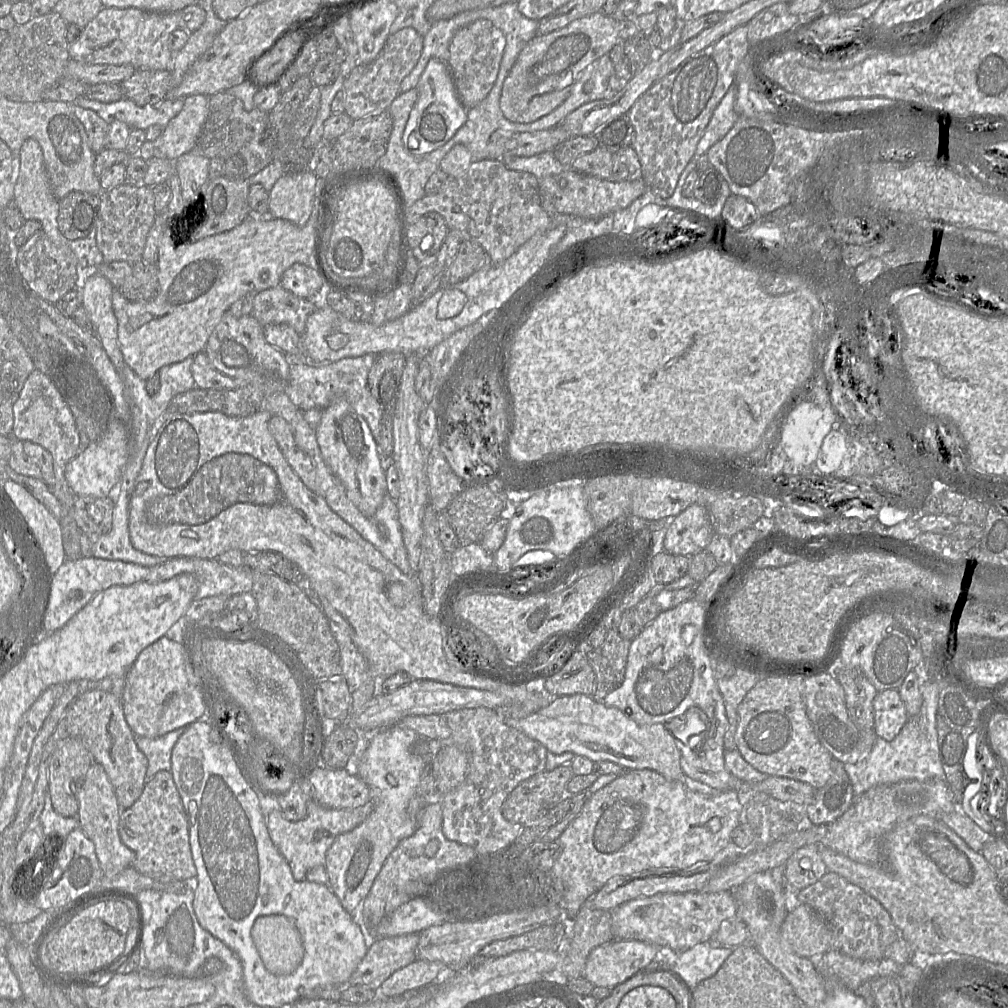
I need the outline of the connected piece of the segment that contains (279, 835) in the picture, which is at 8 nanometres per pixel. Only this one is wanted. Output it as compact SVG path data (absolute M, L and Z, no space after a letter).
M313 800L307 802L307 816L303 820L290 821L283 817L280 809L274 809L267 817L266 826L271 841L286 859L290 866L292 875L296 881L306 880L306 873L315 866L325 865L326 852L335 839L346 832L349 832L364 822L373 811L373 803L366 803L363 806L349 809L326 809Z

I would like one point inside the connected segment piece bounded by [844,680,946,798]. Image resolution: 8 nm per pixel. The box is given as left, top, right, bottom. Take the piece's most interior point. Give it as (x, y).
(913, 754)

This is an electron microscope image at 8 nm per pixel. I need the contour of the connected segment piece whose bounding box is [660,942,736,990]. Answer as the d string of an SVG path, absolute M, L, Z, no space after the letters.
M703 942L681 953L665 952L660 957L694 990L702 981L711 978L736 947Z

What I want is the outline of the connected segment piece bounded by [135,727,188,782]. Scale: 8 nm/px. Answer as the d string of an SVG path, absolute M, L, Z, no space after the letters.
M182 727L156 738L135 736L138 748L148 761L146 782L152 779L159 771L171 772L172 750L187 728Z

